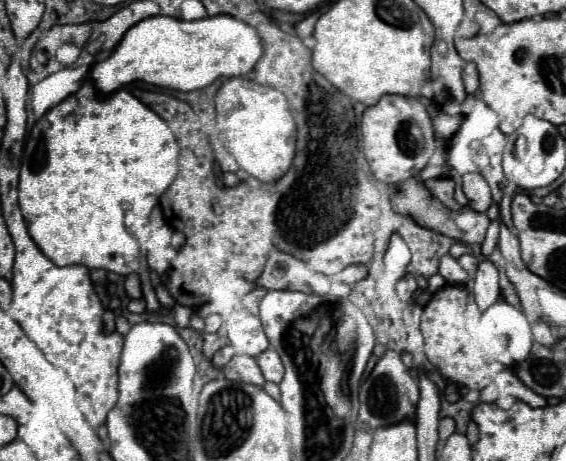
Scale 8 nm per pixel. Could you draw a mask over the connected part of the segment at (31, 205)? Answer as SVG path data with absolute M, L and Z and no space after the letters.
M84 82L74 96L46 112L46 120L50 120L46 132L38 132L38 128L30 132L34 140L26 140L20 166L18 202L32 240L56 266L84 264L116 274L138 274L144 284L144 296L148 296L144 298L148 312L160 310L160 302L148 282L144 246L150 236L148 216L158 204L158 194L170 186L178 172L180 148L172 130L130 92L118 90L104 96L90 82Z

